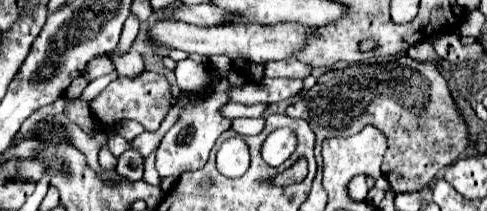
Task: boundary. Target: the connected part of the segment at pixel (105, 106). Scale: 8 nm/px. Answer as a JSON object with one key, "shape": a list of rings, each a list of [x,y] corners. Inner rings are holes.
{"shape":[[[142,72],[140,76],[118,76],[116,80],[112,80],[92,102],[90,108],[94,112],[94,116],[100,122],[102,130],[108,130],[112,126],[116,126],[120,120],[138,120],[142,126],[148,126],[148,130],[158,130],[160,122],[164,120],[164,116],[170,110],[170,84],[162,74],[156,72]]]}

